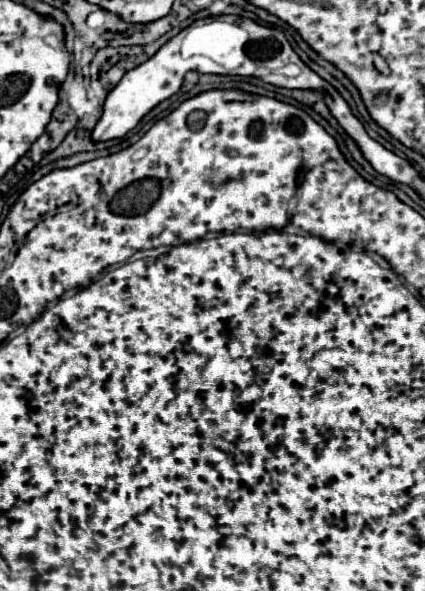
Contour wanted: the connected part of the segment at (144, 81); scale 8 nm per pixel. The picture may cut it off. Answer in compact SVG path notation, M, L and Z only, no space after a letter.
M180 31L166 45L162 45L154 57L150 57L146 63L130 69L120 79L120 83L108 93L108 97L104 101L104 113L102 113L102 117L98 119L98 123L94 125L94 129L90 133L90 139L94 143L98 143L98 141L110 141L110 139L116 139L116 137L124 137L130 129L134 129L140 123L140 119L148 111L152 111L158 103L166 101L168 97L172 97L180 89L180 85L184 81L184 75L188 71L196 69L200 73L218 73L220 75L220 69L214 69L212 61L182 59L182 55L178 51L178 47L182 43L182 35L186 35L186 33Z

